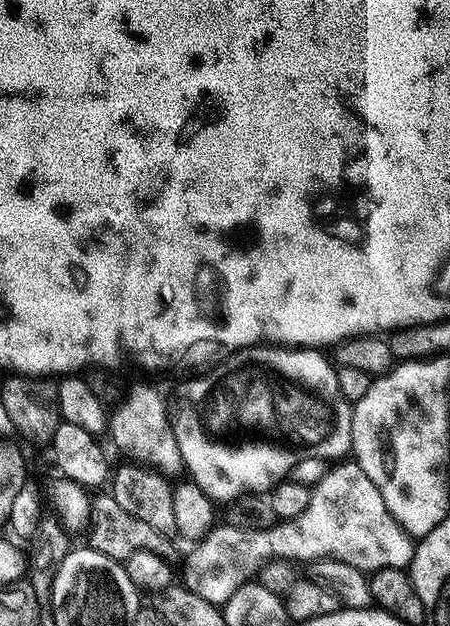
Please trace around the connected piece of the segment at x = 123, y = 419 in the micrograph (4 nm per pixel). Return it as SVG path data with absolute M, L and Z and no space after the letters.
M134 386L125 391L124 397L117 406L113 407L108 418L108 438L114 441L114 446L122 450L123 459L137 464L143 468L149 468L155 474L161 474L167 480L178 480L183 477L184 467L180 448L176 448L176 438L170 428L170 417L168 415L168 402L154 386Z

